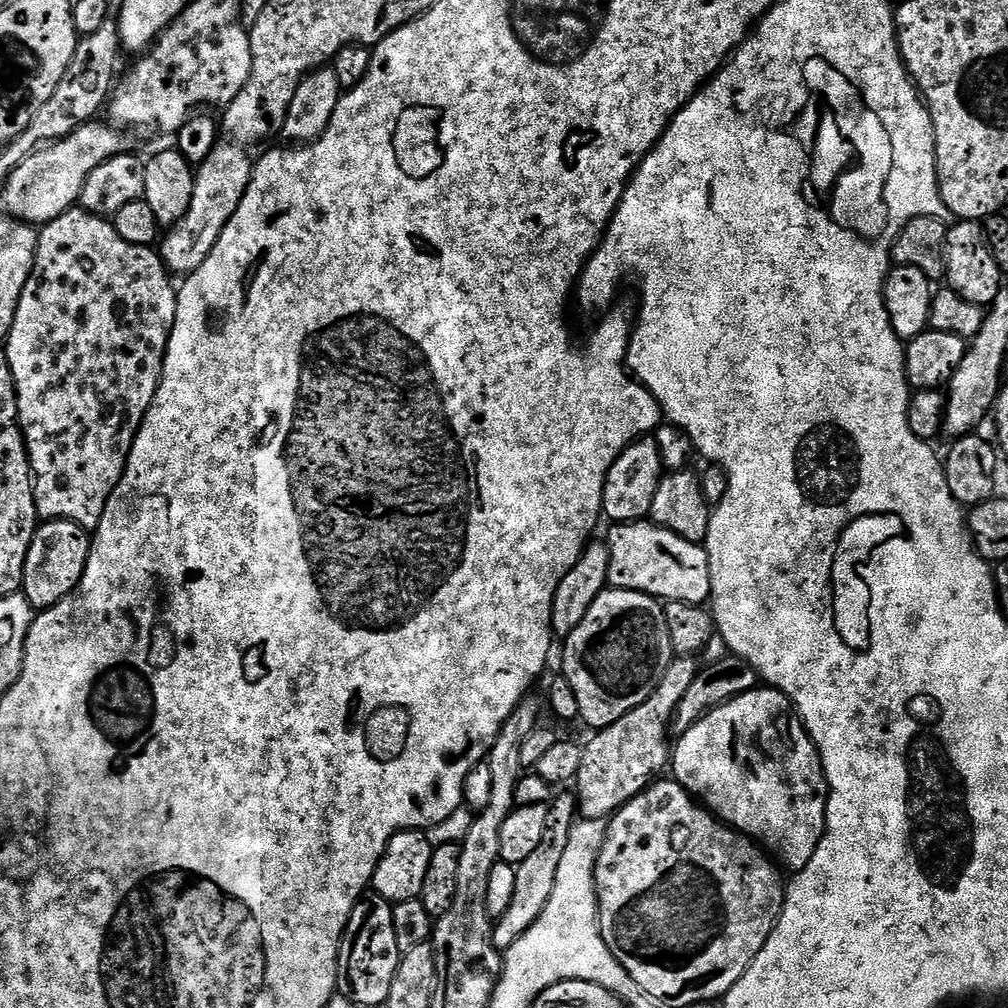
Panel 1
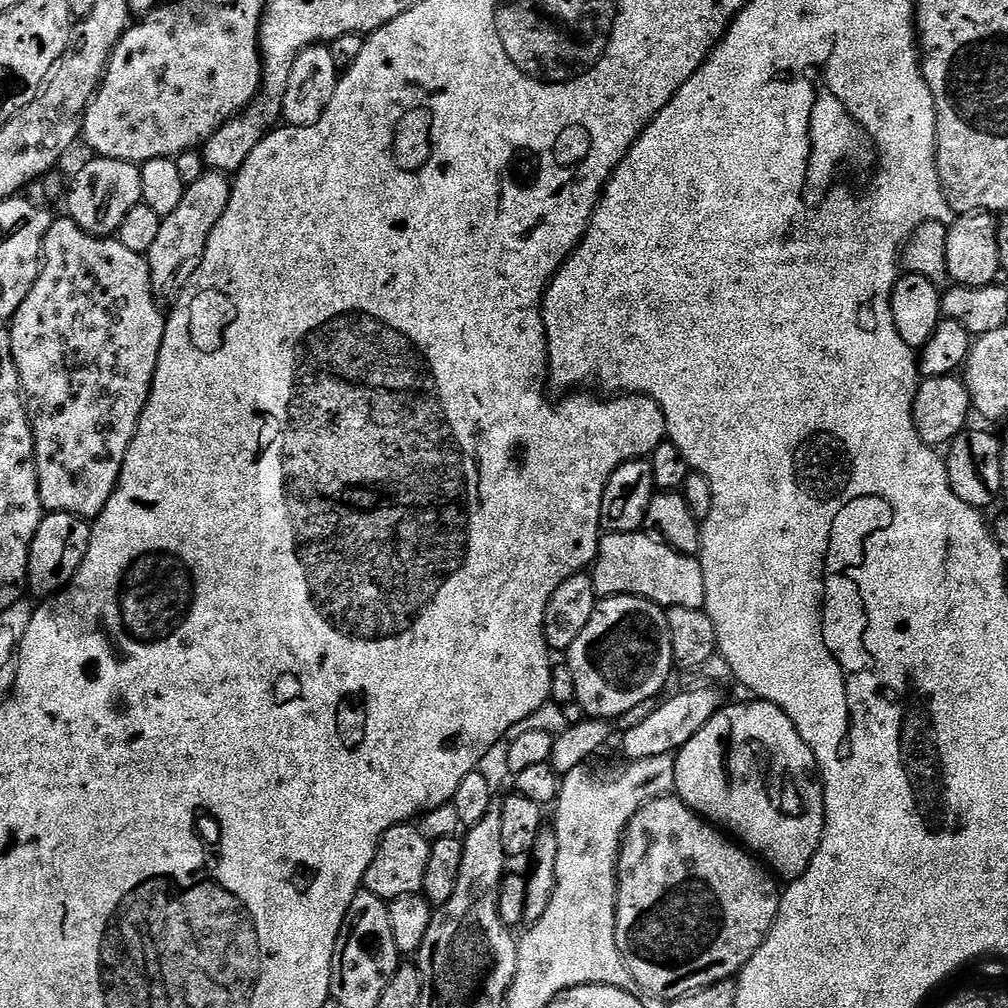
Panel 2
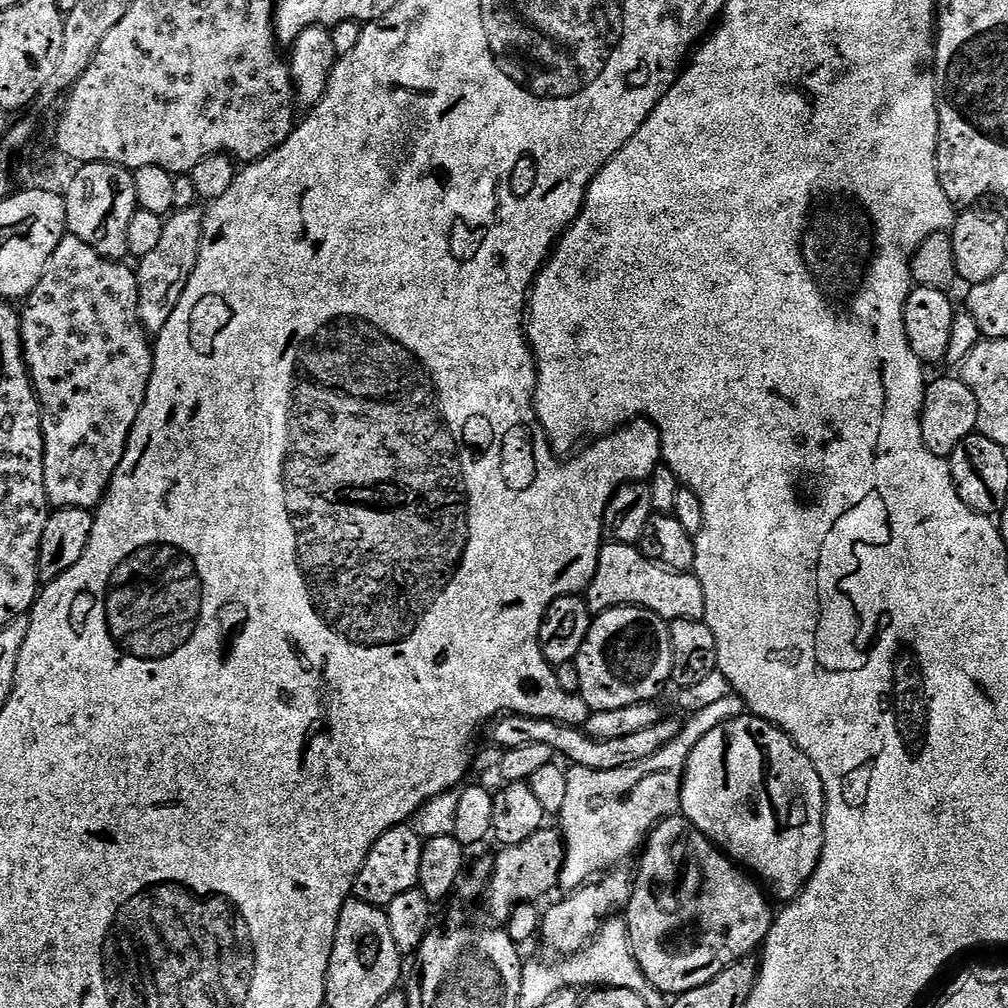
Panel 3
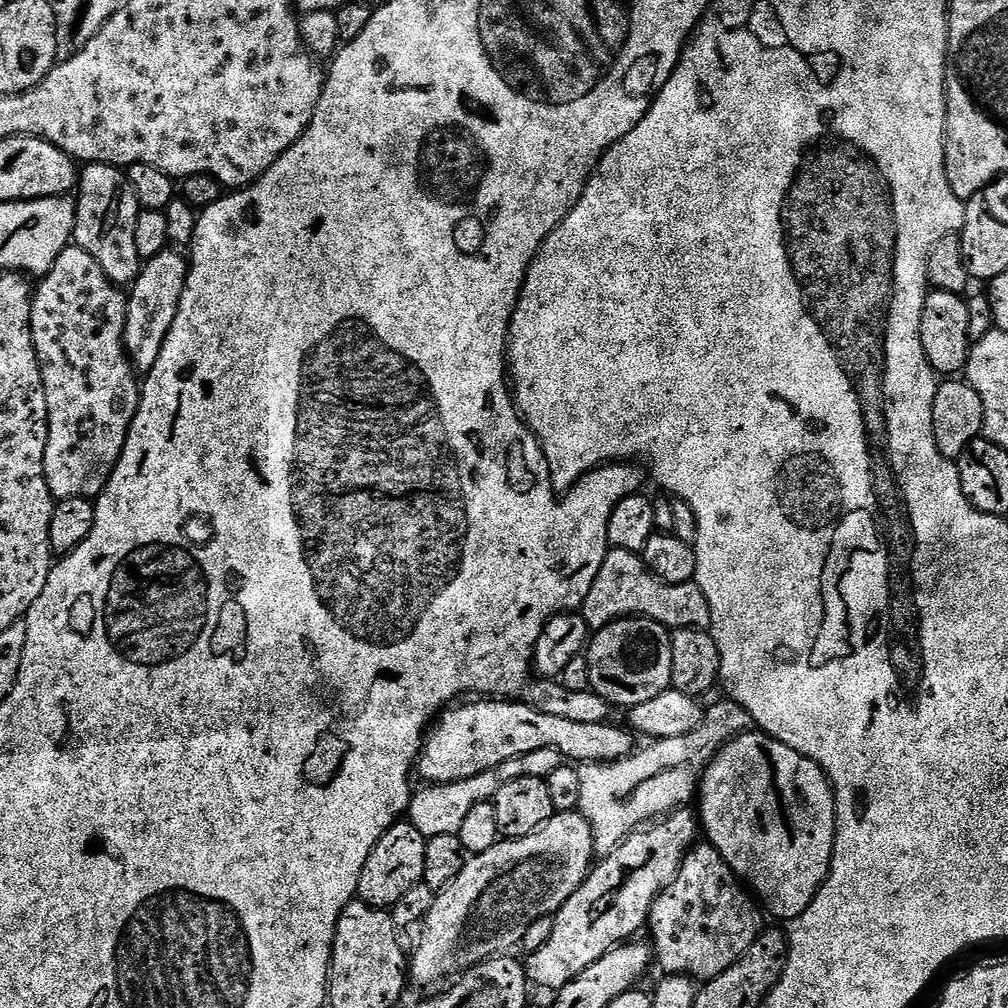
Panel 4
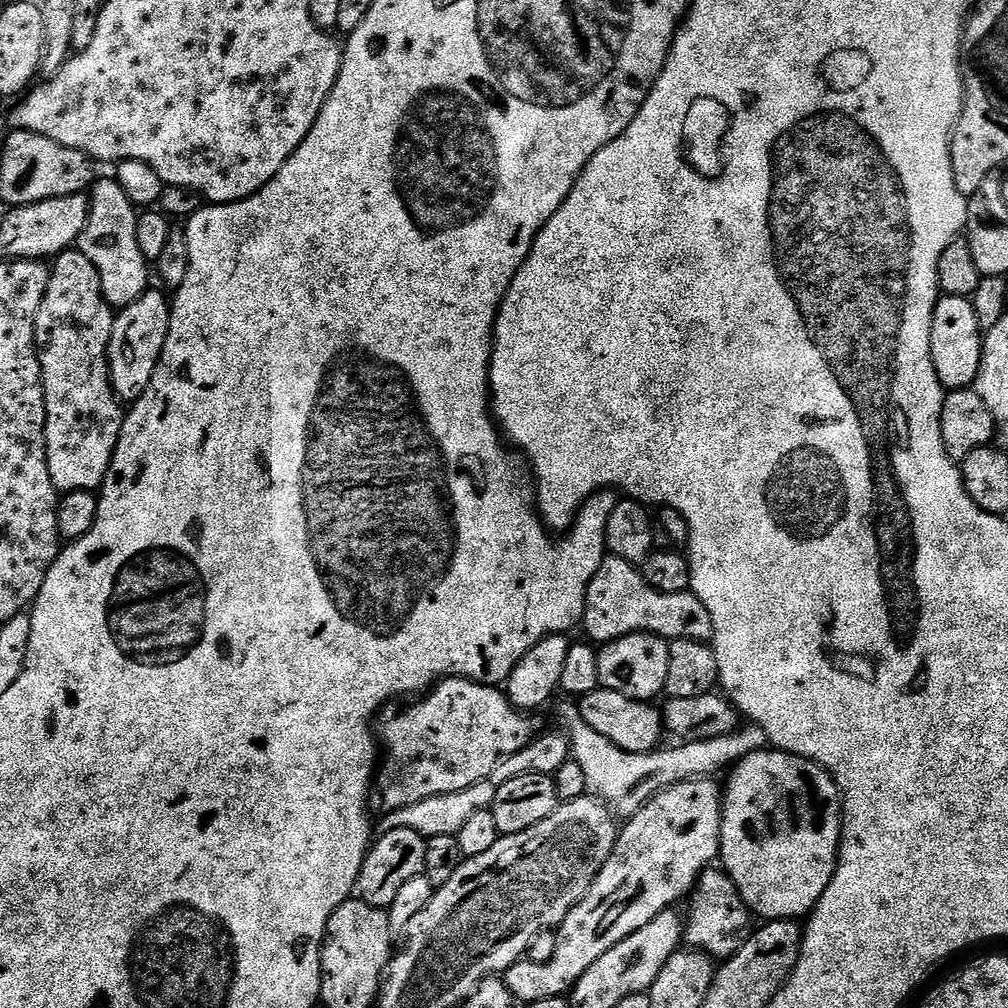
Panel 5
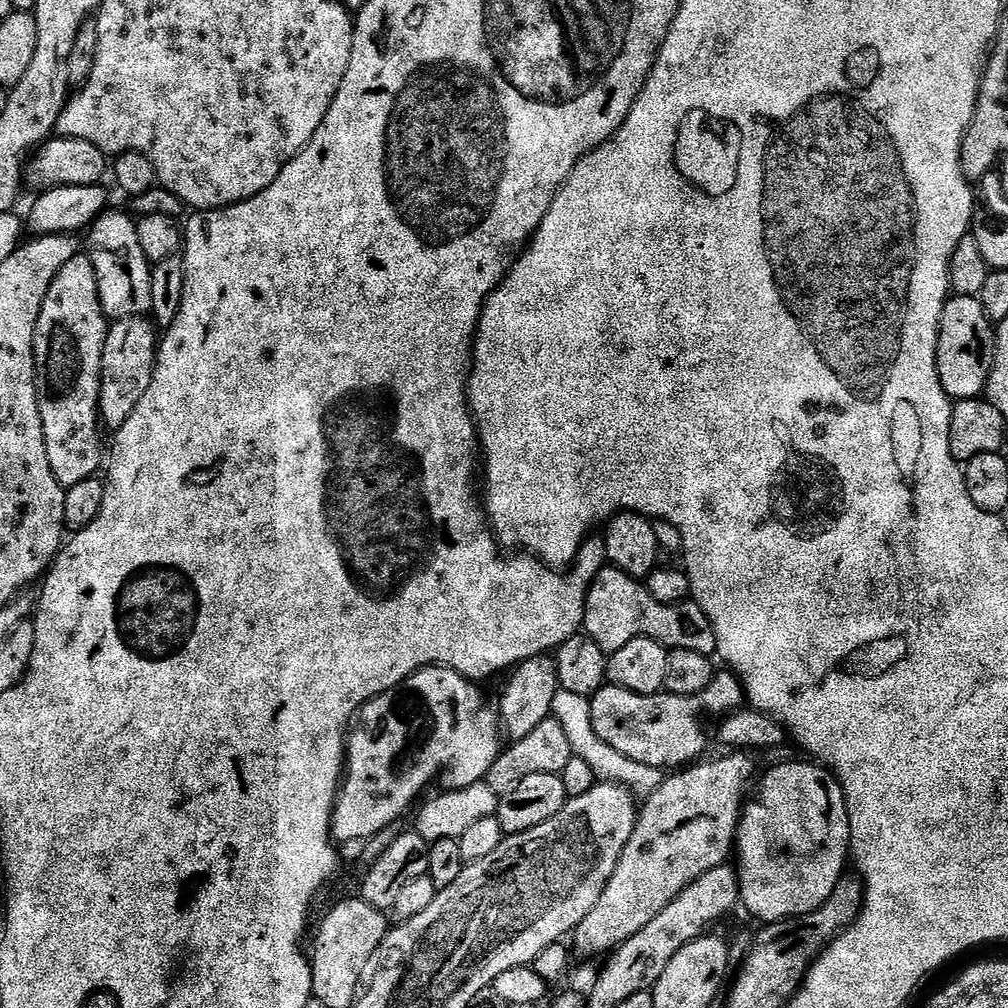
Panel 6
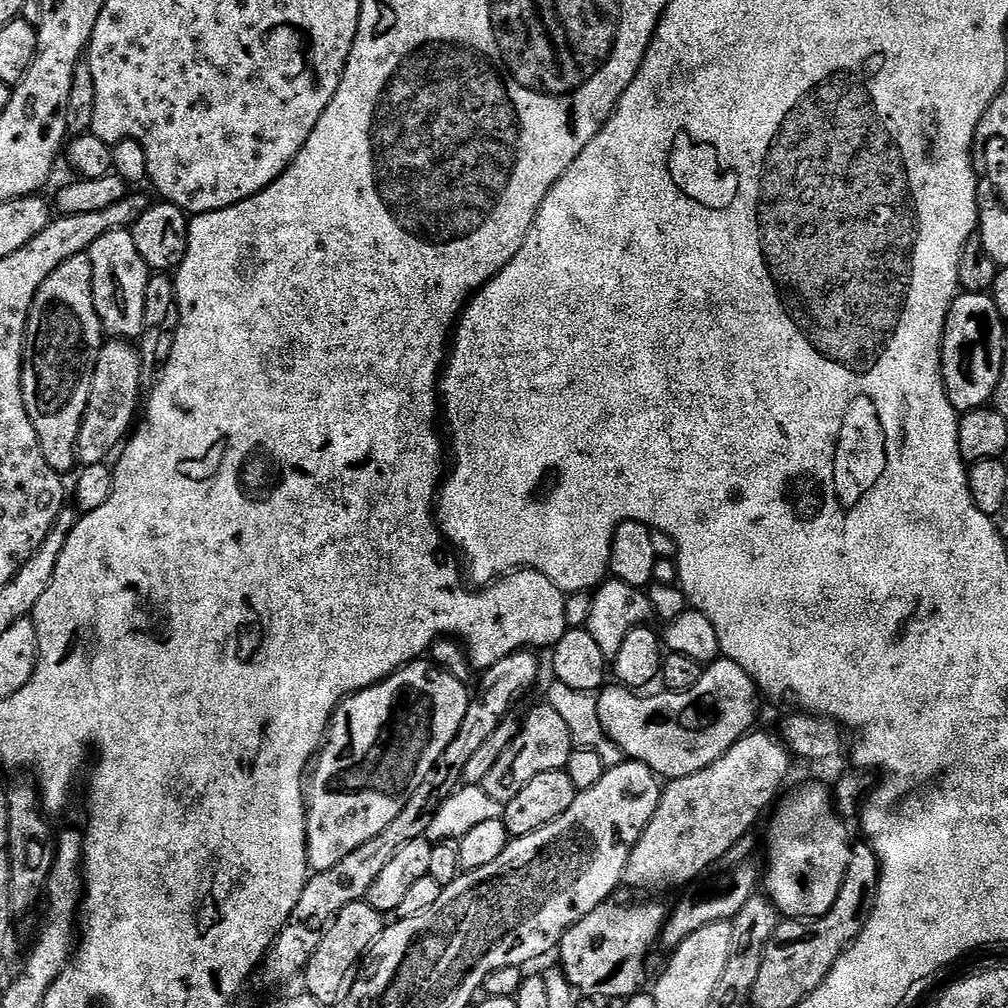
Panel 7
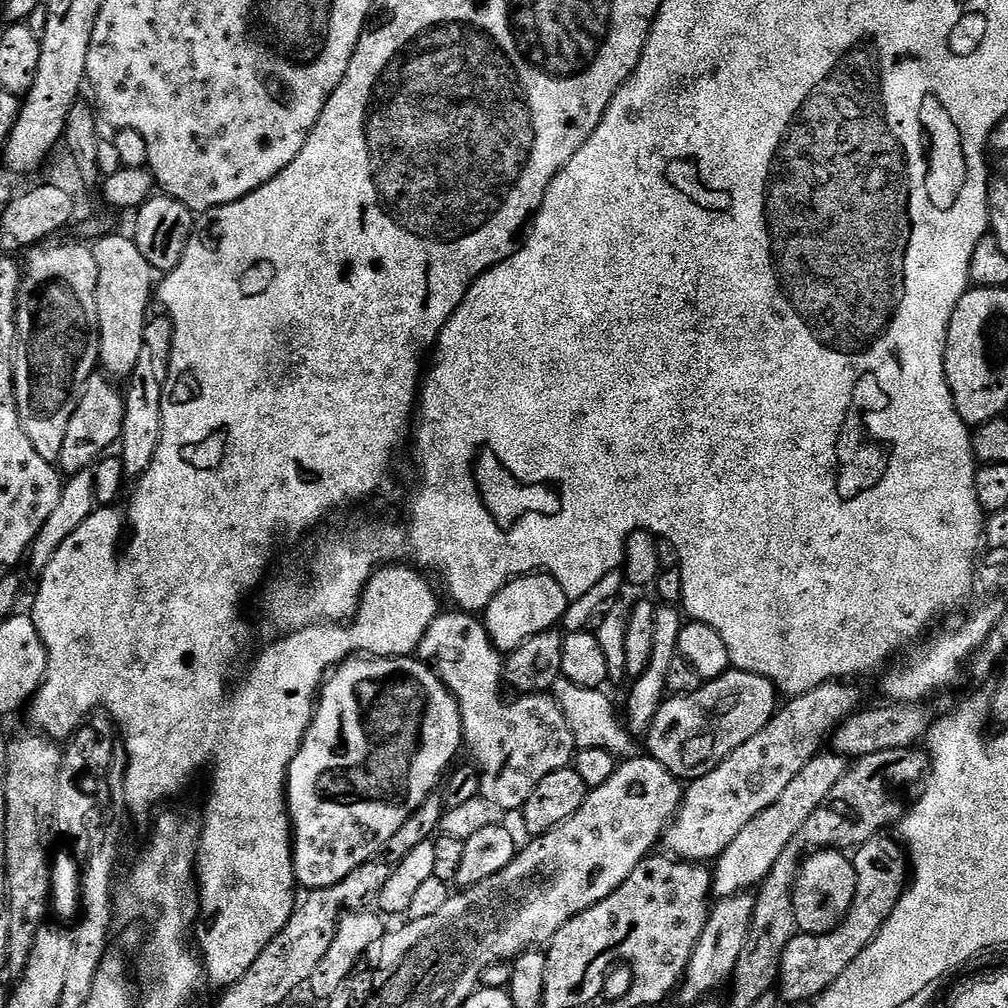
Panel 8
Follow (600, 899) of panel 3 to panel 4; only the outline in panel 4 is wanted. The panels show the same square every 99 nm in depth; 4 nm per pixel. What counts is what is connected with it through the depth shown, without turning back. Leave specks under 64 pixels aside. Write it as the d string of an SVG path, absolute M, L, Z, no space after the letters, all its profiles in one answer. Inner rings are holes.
M677 810L659 822L637 828L609 856L603 857L589 871L579 890L570 894L567 902L552 917L553 929L550 930L550 938L542 946L542 950L527 953L526 971L529 981L535 987L536 984L540 988L552 988L551 990L566 987L571 980L578 978L590 966L594 966L598 958L605 956L610 949L631 941L635 937L632 935L647 925L648 914L660 892L676 877L685 852L697 843L698 816L695 811L688 811L692 810Z

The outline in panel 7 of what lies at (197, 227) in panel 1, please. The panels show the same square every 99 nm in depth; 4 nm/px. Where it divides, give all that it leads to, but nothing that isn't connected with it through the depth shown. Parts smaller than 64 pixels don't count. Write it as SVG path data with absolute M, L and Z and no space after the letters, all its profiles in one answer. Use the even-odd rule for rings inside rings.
M112 338L100 349L98 362L94 366L94 378L90 382L86 414L78 430L76 459L81 465L103 464L112 451L115 453L125 443L138 420L136 407L142 404L140 379L145 379L145 376L144 363L140 361L140 350L135 343Z

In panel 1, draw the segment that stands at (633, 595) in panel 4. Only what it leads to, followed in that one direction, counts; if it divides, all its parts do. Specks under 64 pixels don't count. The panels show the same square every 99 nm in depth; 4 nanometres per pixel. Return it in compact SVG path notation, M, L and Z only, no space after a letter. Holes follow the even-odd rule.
M651 522L612 524L609 529L606 543L610 554L608 583L611 587L645 592L661 602L677 600L701 606L709 603L712 595L710 562L704 544L686 542L686 538Z

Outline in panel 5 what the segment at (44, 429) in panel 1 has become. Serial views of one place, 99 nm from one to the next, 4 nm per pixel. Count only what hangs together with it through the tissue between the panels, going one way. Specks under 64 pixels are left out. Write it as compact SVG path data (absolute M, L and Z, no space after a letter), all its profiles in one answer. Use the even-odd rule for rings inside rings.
M65 250L55 257L42 306L36 311L36 351L40 354L44 383L50 478L60 494L99 489L110 470L110 462L122 434L126 408L116 396L108 377L108 347L113 319L114 309L102 294L102 282L98 278L98 270L94 270L94 262L78 250Z

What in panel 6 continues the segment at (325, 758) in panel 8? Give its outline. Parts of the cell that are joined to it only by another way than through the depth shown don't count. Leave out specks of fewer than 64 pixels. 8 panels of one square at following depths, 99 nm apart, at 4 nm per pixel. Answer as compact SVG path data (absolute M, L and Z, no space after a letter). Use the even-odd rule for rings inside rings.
M433 666L415 672L397 688L378 694L360 707L348 733L344 774L332 811L333 841L341 845L351 840L366 842L374 834L393 827L395 820L425 795L424 787L440 768L448 768L444 780L449 789L474 786L487 777L502 751L502 729L497 713L484 705L484 696L476 688L479 687L473 681L459 676L452 668Z

